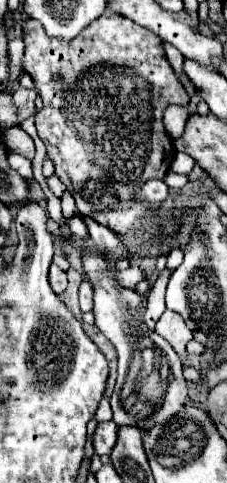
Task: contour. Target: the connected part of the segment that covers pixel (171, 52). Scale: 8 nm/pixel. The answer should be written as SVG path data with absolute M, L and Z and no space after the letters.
M163 42L165 56L175 73L185 76L183 72L183 55L171 44Z

